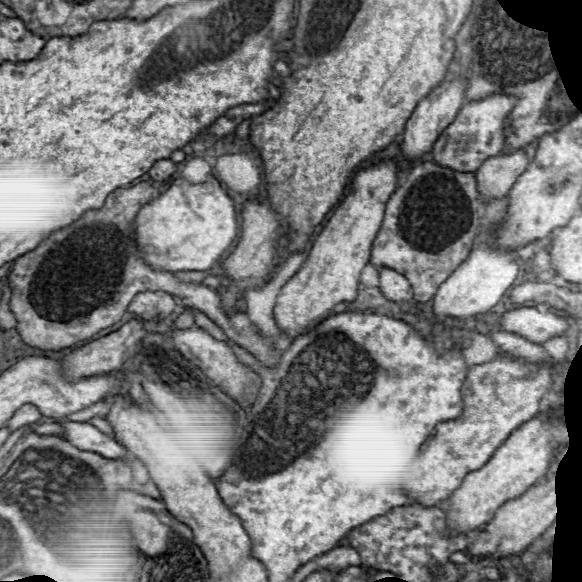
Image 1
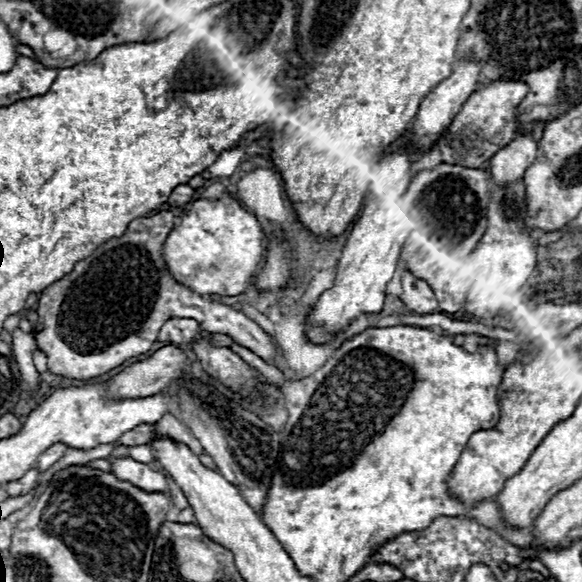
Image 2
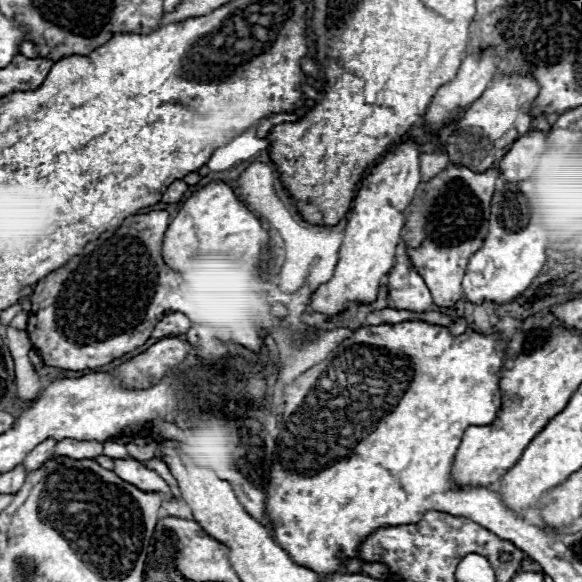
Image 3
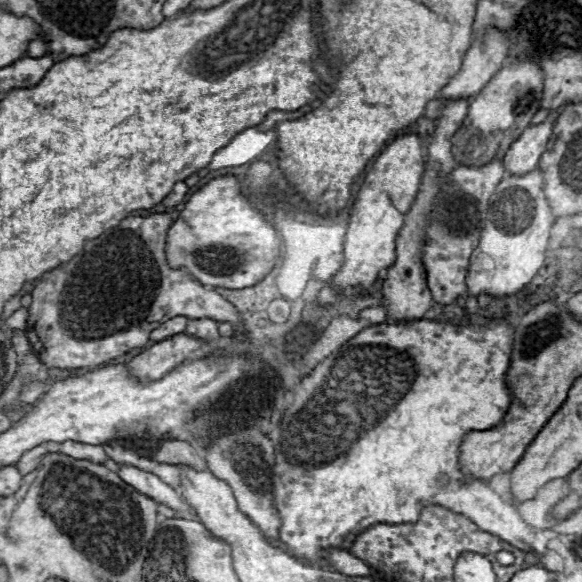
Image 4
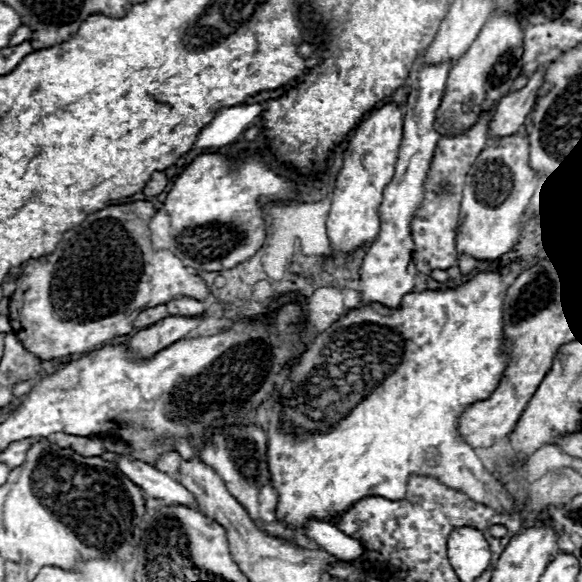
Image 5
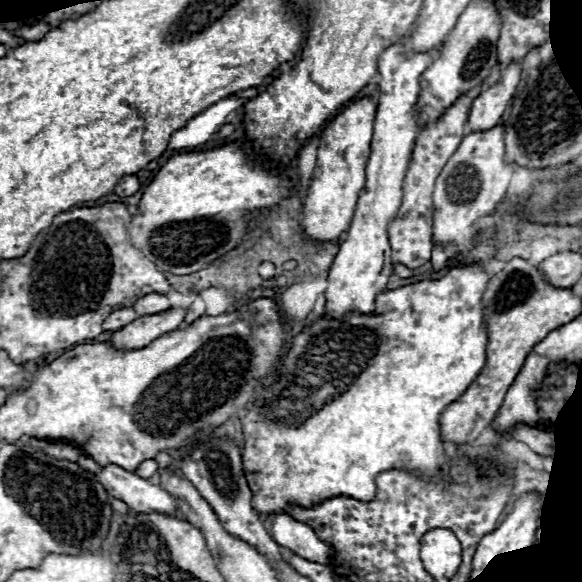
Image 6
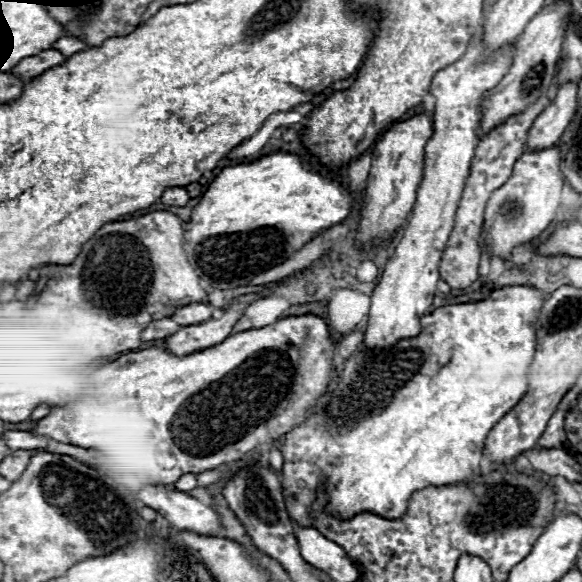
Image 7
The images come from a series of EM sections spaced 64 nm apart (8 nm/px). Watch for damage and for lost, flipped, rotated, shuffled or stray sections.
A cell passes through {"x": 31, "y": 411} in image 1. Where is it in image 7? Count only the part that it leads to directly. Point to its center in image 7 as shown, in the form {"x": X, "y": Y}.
{"x": 12, "y": 467}

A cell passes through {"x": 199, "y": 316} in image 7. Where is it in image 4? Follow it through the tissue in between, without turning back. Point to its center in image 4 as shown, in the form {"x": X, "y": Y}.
{"x": 207, "y": 329}

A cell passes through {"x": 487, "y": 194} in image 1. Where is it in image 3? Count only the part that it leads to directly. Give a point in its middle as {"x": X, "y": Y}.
{"x": 520, "y": 164}

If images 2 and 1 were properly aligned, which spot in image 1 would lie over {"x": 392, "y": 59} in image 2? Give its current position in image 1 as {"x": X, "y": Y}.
{"x": 392, "y": 56}

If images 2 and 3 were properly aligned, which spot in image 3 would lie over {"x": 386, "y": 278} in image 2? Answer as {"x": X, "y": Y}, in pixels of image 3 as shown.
{"x": 380, "y": 273}

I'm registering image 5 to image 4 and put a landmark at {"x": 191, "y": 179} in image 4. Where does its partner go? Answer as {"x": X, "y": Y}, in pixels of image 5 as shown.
{"x": 170, "y": 164}

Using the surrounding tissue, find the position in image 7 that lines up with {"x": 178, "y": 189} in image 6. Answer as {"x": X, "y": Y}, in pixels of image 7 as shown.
{"x": 227, "y": 203}

